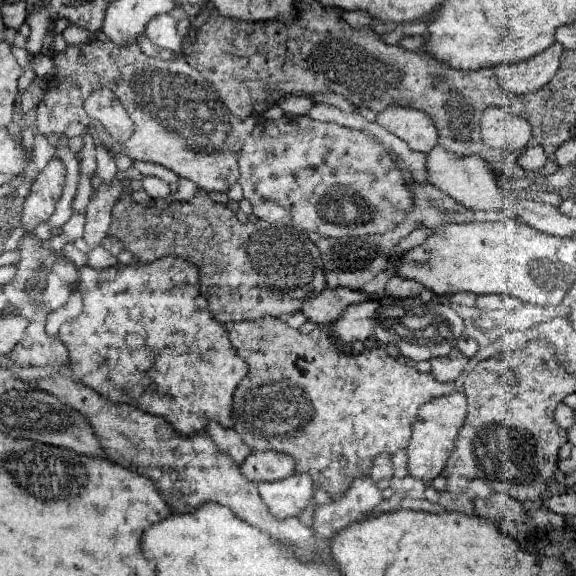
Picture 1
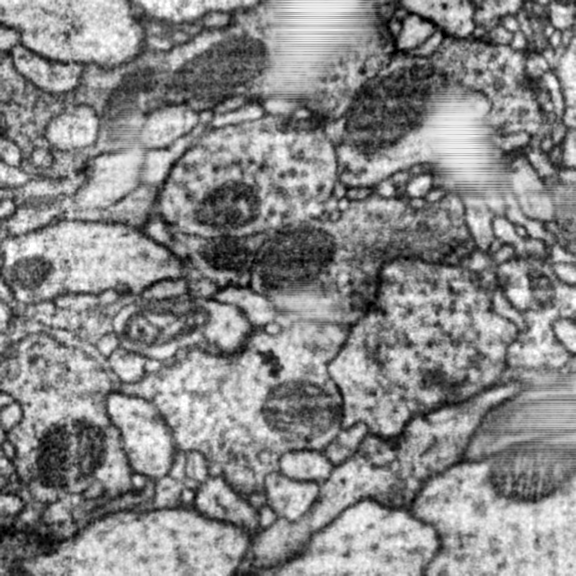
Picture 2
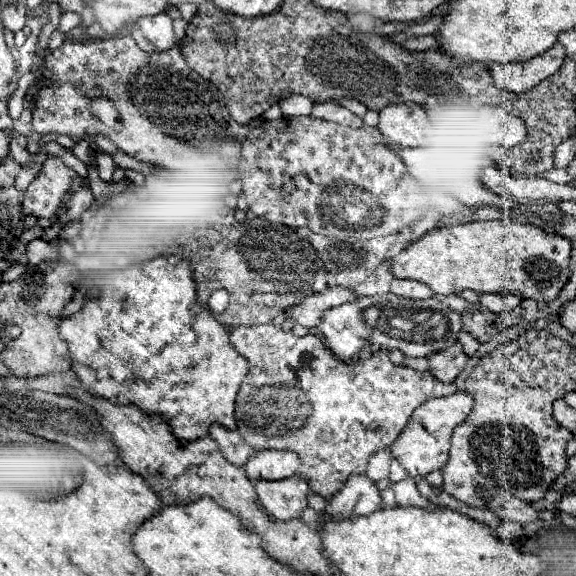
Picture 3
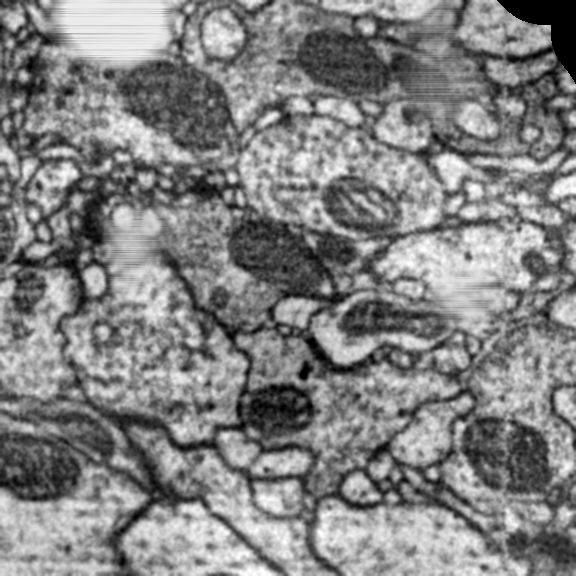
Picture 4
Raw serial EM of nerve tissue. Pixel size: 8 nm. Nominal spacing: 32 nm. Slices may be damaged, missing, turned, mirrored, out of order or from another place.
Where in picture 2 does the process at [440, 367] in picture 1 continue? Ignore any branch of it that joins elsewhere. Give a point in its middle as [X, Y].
[129, 368]

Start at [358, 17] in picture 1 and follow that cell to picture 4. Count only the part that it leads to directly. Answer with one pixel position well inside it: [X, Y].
[367, 27]

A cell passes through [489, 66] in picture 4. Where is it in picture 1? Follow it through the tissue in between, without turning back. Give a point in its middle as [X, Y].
[529, 76]

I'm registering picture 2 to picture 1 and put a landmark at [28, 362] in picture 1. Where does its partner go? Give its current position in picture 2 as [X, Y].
[547, 362]

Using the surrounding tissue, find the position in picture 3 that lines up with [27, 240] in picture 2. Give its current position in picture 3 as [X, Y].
[548, 240]

